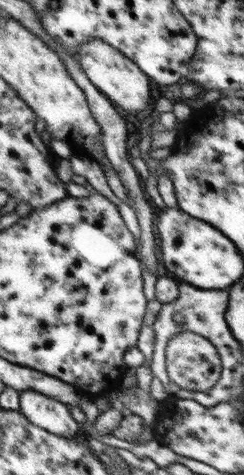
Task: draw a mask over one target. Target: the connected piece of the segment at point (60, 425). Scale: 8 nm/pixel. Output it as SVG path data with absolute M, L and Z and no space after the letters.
M25 390L20 392L18 409L34 426L42 430L66 438L77 436L78 422L63 402L33 390Z

